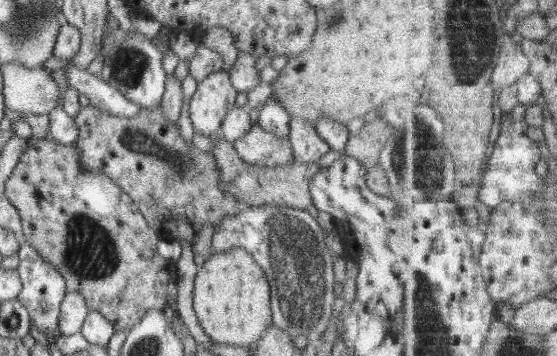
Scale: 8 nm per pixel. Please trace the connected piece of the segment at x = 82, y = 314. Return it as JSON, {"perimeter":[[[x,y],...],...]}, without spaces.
{"perimeter":[[[67,291],[57,321],[61,335],[70,336],[81,332],[81,327],[90,311],[85,305],[85,299],[78,292]]]}

